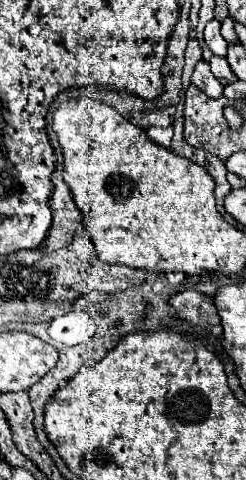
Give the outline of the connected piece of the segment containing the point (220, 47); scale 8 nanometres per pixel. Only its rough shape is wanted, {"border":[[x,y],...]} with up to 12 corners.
{"border":[[211,20],[204,28],[204,42],[216,56],[226,56],[221,22]]}

